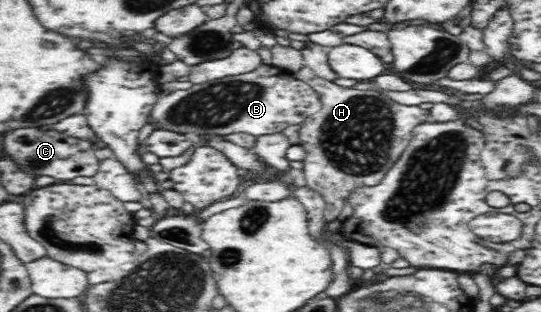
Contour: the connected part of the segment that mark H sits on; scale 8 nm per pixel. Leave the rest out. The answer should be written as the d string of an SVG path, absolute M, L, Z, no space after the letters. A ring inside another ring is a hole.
M306 67L294 76L311 86L321 103L319 111L303 120L299 128L299 145L305 151L305 186L324 200L327 205L324 221L331 222L340 215L343 202L354 188L379 184L387 168L391 168L391 162L395 162L410 144L414 129L430 121L430 110L397 104L381 92L343 88L317 78ZM379 120L381 126L375 126Z

